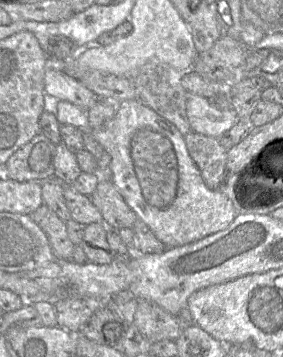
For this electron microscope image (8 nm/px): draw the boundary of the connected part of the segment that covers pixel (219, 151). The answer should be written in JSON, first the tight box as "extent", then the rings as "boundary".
{"extent":[185,132,227,189],"boundary":[[[193,132],[185,135],[189,155],[200,170],[205,184],[219,189],[226,175],[227,149],[218,138]]]}

